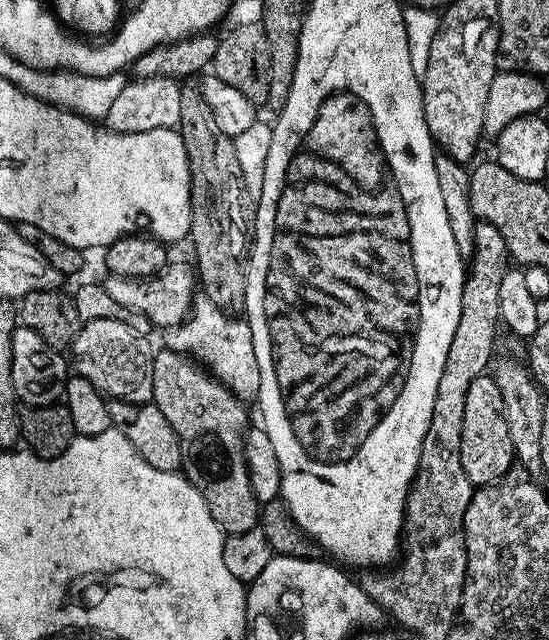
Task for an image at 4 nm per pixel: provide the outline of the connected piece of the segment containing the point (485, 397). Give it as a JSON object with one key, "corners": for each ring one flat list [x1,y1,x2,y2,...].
{"corners":[[492,374,475,377,467,389,467,402,463,408,463,437,459,445,459,457,463,461,463,473,474,488,495,483,514,466,515,456,511,436,504,417,504,401]]}

